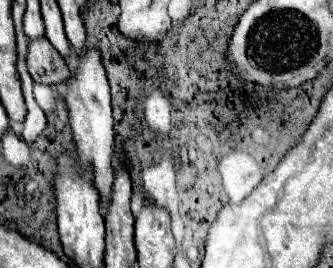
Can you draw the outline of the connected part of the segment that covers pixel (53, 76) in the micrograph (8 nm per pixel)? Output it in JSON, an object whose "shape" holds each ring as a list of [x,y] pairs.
{"shape":[[[48,38],[30,40],[28,44],[28,70],[34,78],[34,82],[40,84],[62,84],[70,78],[70,72],[66,68],[64,58],[48,44]]]}

